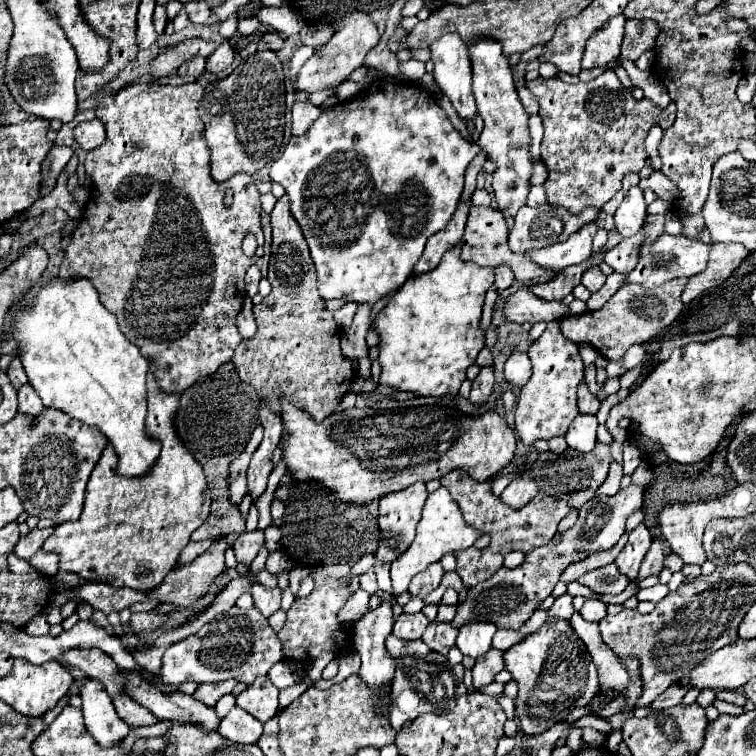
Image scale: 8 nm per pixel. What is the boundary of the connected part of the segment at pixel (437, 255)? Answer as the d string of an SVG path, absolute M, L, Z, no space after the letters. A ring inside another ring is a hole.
M459 203L459 207L457 207L453 219L449 221L449 225L443 231L429 237L423 255L421 255L419 263L415 265L415 275L421 275L421 273L427 273L427 271L435 269L439 265L443 253L449 251L451 247L455 247L461 241L469 207L471 207L469 203Z

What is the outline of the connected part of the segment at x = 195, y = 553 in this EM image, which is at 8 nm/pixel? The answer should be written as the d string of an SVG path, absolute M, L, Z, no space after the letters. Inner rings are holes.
M205 539L205 541L191 541L185 549L183 549L183 553L181 553L181 557L179 557L179 565L185 565L185 563L191 563L193 559L197 559L203 551L207 551L207 547L213 543L213 539Z

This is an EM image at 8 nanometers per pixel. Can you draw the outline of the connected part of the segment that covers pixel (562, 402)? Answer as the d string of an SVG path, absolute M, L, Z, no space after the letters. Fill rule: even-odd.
M559 321L547 323L543 335L529 347L529 359L533 361L533 375L519 393L515 407L515 431L525 445L533 445L537 439L563 437L573 423L577 409L577 387L583 383L583 361L579 357L579 345L565 339Z

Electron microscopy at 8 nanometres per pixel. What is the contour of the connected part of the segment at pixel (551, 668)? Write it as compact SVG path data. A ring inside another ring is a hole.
M553 619L505 651L505 669L519 685L515 713L523 733L529 735L539 735L555 723L565 721L573 709L591 703L599 691L597 667L593 665L585 643L571 631L569 619Z

